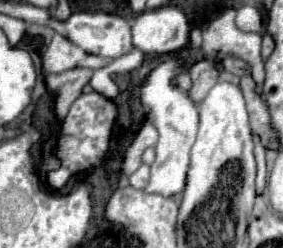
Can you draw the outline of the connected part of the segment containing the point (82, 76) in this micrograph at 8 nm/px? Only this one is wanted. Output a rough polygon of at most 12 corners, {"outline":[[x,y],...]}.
{"outline":[[90,69],[46,73],[46,87],[54,95],[56,123],[70,103],[80,97]]}

